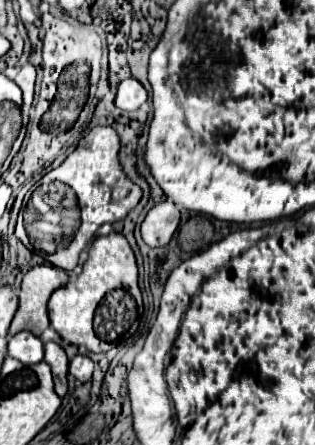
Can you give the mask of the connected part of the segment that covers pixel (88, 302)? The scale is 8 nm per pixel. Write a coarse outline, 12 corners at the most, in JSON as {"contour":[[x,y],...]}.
{"contour":[[124,235],[92,241],[82,273],[52,293],[56,333],[116,347],[142,295]]}

